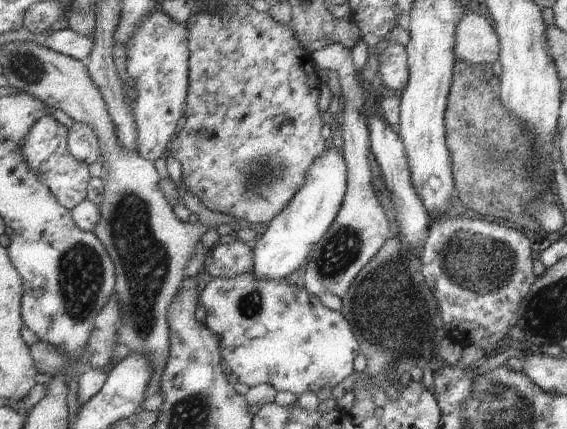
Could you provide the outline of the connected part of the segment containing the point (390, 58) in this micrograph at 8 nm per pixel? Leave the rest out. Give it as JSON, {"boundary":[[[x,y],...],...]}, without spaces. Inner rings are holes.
{"boundary":[[[394,40],[388,41],[388,47],[378,56],[378,72],[387,91],[401,95],[408,87],[410,66],[407,46]]]}

